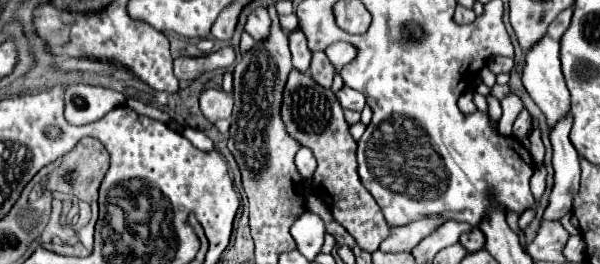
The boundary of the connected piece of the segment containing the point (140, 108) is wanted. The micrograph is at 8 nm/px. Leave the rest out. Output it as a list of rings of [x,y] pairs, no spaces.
[[[128,98],[126,105],[139,115],[145,115],[166,124],[172,122],[172,118],[167,113],[150,104],[145,104],[136,99]]]

